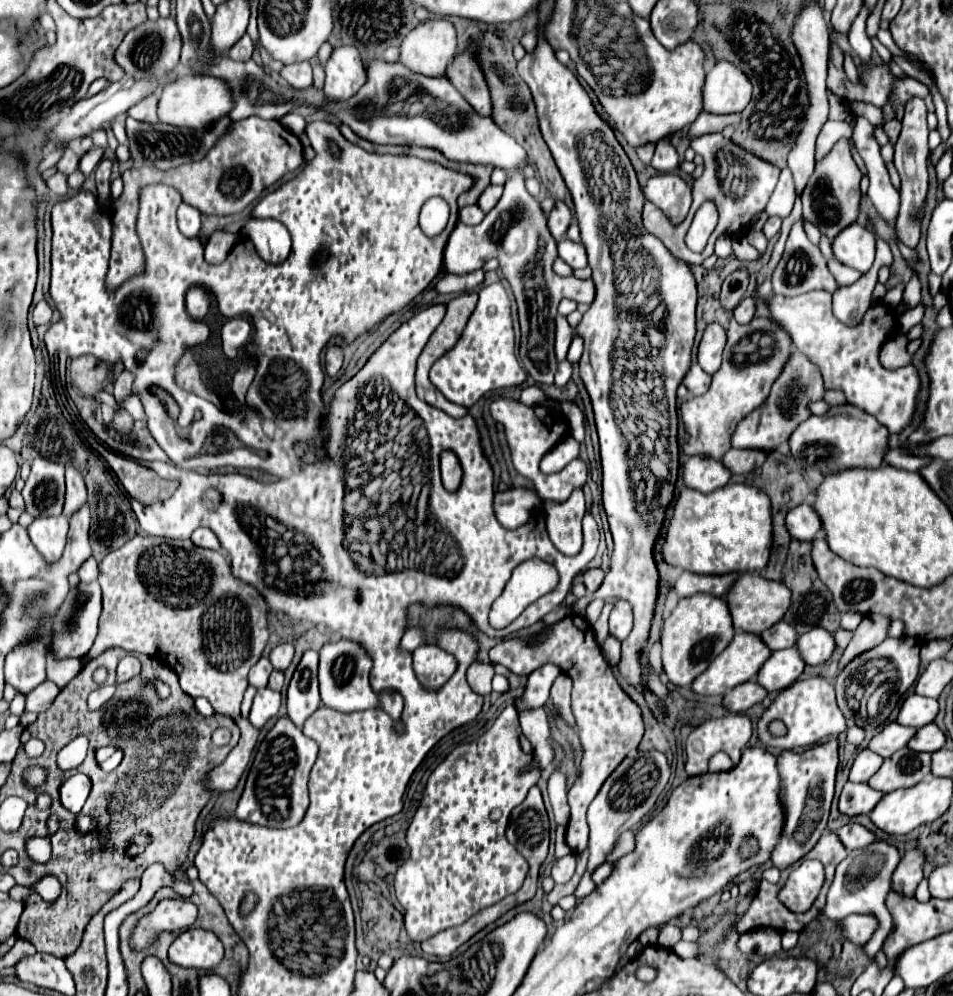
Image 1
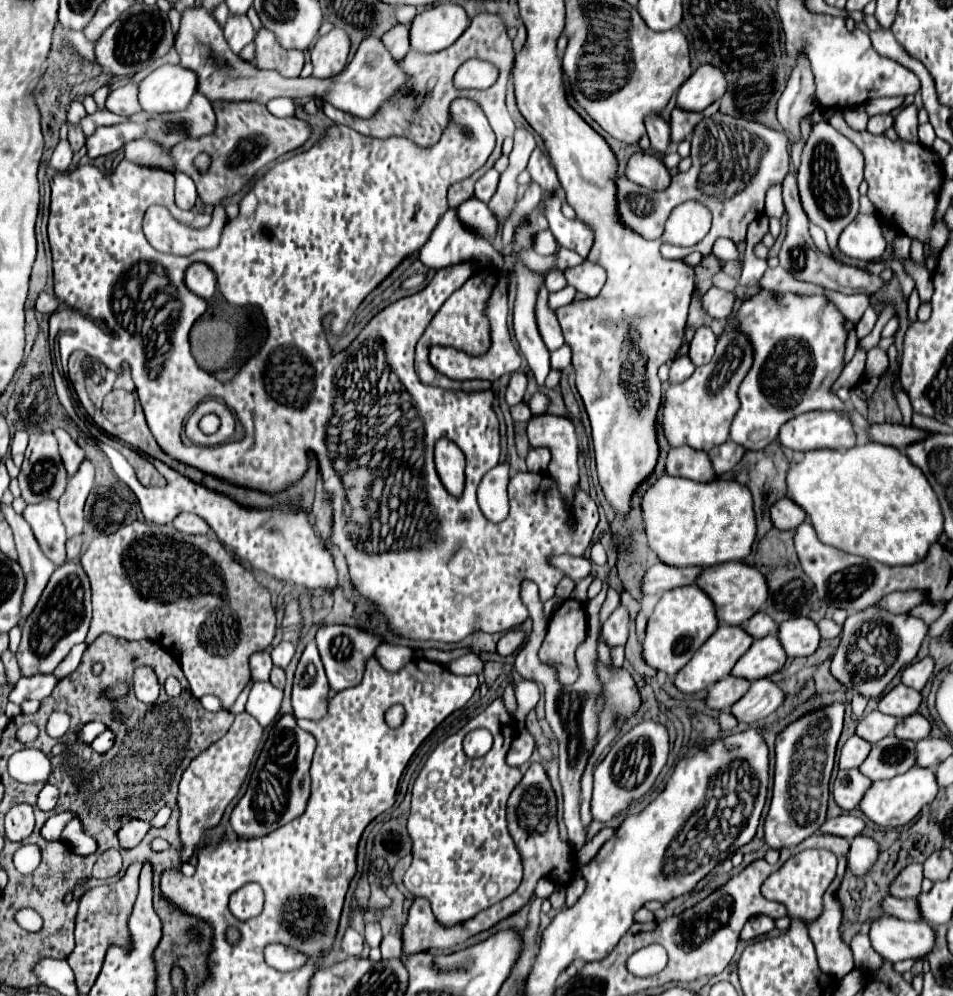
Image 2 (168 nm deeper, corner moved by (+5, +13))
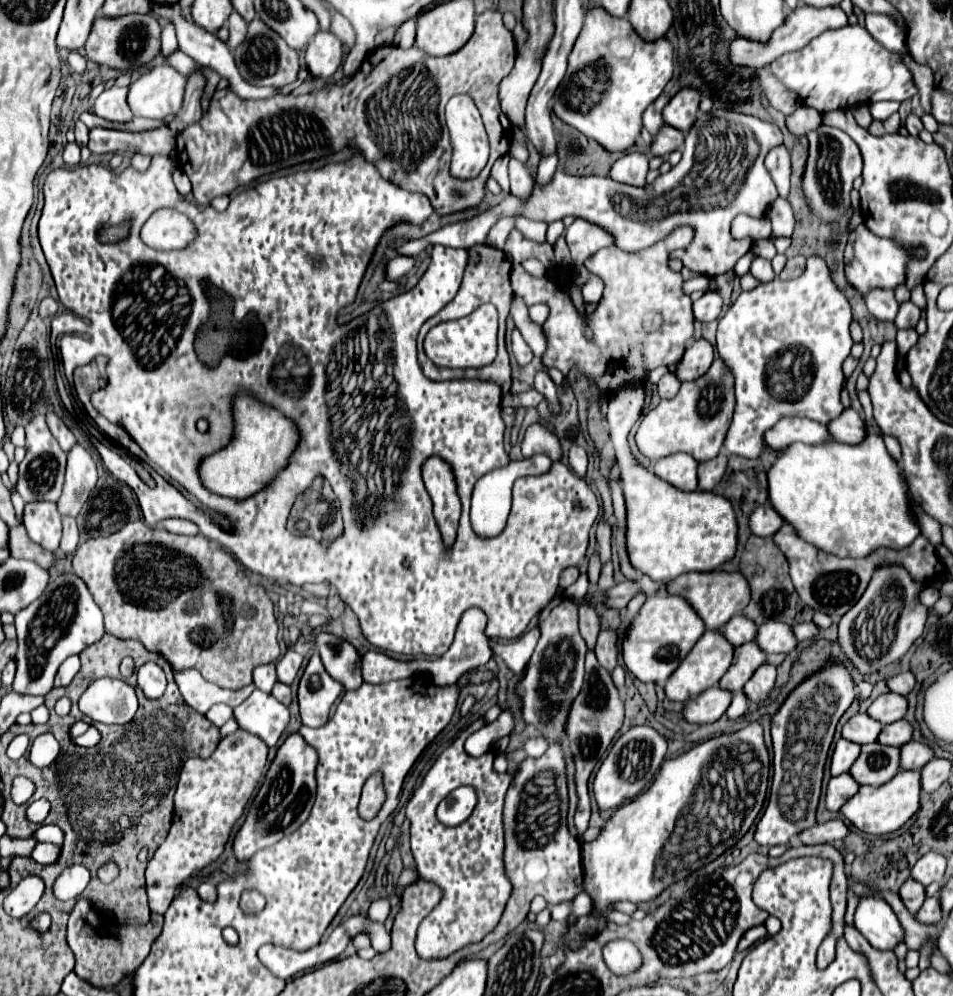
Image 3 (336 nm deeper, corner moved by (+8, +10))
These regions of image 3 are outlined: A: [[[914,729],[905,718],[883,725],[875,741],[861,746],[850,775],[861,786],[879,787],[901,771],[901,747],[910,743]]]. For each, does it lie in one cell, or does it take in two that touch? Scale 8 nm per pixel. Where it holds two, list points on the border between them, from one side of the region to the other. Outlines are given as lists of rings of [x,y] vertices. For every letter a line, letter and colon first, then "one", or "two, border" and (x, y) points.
A: two, border (877, 739), (883, 744), (900, 748)

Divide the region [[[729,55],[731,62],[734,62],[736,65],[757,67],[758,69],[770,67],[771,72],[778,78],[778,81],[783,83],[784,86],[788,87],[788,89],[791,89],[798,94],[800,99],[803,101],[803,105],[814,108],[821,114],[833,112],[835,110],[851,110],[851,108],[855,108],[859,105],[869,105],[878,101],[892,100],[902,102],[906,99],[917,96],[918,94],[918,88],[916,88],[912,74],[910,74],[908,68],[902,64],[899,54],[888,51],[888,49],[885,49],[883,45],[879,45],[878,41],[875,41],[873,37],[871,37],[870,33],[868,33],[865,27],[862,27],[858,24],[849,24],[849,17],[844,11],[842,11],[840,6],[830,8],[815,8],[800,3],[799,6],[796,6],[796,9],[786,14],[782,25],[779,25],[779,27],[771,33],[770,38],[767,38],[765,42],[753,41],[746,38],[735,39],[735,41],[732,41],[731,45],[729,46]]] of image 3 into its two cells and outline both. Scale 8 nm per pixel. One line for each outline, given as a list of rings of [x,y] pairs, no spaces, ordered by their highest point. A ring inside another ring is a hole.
[[[800,3],[799,6],[796,6],[796,9],[786,14],[782,25],[779,25],[765,42],[753,41],[746,38],[739,38],[732,41],[729,46],[731,62],[740,66],[757,67],[758,69],[770,67],[771,63],[773,63],[777,57],[801,49],[802,46],[807,45],[811,39],[815,39],[819,33],[827,29],[839,29],[847,24],[849,24],[849,17],[842,11],[840,6],[815,8]]]
[[[858,24],[819,33],[801,49],[777,57],[770,70],[778,81],[798,94],[803,105],[821,114],[878,101],[902,102],[918,94],[912,74],[902,64],[899,54],[879,45],[867,29]]]

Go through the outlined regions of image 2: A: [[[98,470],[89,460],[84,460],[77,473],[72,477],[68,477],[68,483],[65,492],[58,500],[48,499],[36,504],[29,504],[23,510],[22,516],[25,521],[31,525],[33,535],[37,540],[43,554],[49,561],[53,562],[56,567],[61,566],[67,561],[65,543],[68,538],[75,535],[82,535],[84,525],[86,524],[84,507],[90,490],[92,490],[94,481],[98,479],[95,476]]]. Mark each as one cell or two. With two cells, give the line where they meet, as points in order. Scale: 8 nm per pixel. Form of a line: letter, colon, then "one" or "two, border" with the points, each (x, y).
A: two, border (58, 500), (59, 517), (65, 528), (65, 534), (68, 537)

